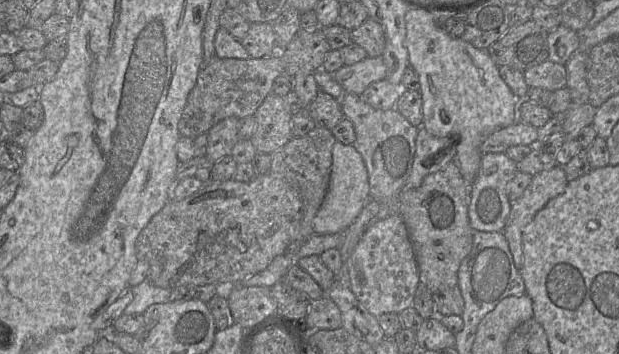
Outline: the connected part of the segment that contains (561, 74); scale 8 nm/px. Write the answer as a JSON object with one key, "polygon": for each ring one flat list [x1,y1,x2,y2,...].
{"polygon":[[546,60,524,71,528,87,540,87,551,92,566,87,567,69,565,65]]}

